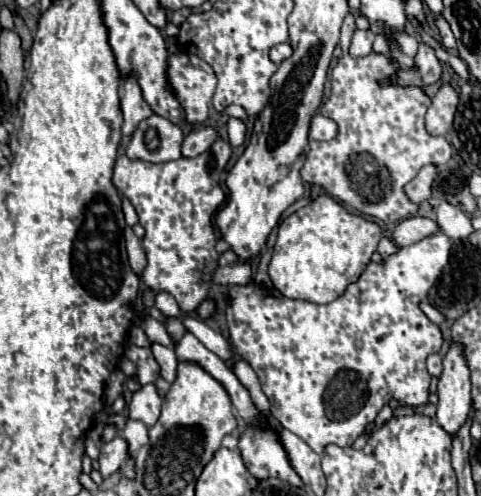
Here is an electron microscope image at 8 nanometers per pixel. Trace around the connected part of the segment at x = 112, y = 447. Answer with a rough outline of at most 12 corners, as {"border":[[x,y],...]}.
{"border":[[125,439],[101,447],[99,473],[109,477],[125,463]]}

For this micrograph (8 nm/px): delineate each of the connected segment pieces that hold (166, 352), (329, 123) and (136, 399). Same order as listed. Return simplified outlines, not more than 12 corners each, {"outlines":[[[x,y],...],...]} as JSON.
{"outlines":[[[151,345],[161,365],[161,377],[169,383],[177,375],[177,357],[169,347]],[[317,113],[311,121],[309,137],[331,141],[337,123]],[[153,383],[133,393],[129,417],[153,425],[161,397]]]}

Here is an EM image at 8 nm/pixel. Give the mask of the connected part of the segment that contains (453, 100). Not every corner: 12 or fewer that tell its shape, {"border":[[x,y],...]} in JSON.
{"border":[[443,83],[427,111],[427,131],[445,135],[453,125],[459,95]]}

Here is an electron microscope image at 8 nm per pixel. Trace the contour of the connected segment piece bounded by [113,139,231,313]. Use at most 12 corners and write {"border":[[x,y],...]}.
{"border":[[229,143],[193,159],[121,155],[113,183],[145,229],[141,279],[181,313],[219,265]]}

